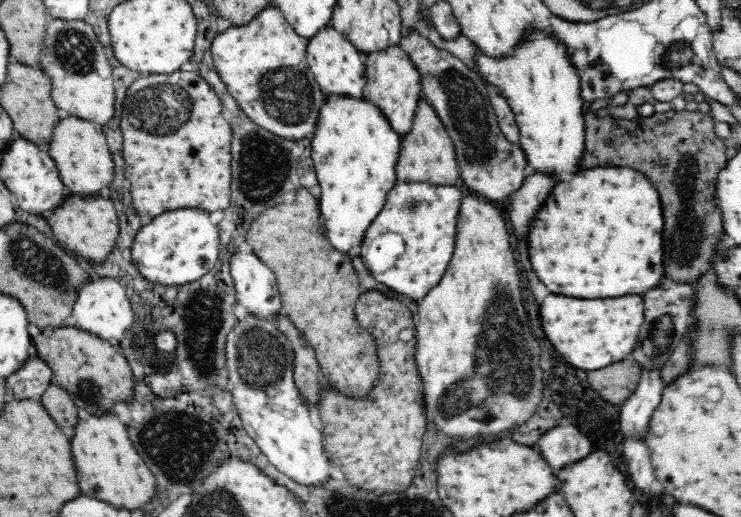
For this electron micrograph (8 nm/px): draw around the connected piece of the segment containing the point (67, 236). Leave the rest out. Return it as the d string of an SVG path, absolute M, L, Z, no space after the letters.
M68 195L66 200L47 218L50 230L66 250L83 258L83 260L104 264L120 234L120 219L114 203L109 199L96 196Z

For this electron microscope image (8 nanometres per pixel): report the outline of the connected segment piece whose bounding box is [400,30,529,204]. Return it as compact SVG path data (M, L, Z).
M406 30L402 36L400 47L422 74L423 98L435 110L437 117L442 121L446 132L452 139L456 163L466 190L475 196L485 198L489 202L504 203L524 184L524 179L529 174L528 163L526 163L523 150L517 143L510 142L499 127L484 80L473 70L470 70L470 67L466 66L460 59L449 54L447 50L434 46L426 35Z

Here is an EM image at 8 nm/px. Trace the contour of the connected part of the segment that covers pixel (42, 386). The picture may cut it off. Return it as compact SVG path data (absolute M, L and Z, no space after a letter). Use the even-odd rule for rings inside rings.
M33 354L17 374L6 380L7 398L9 400L35 399L40 401L46 393L46 388L54 382L52 369L46 364L46 361Z

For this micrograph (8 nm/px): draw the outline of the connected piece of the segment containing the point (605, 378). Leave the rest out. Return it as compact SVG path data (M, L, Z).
M622 360L600 370L586 372L590 388L606 402L621 407L638 389L641 370L632 360Z

